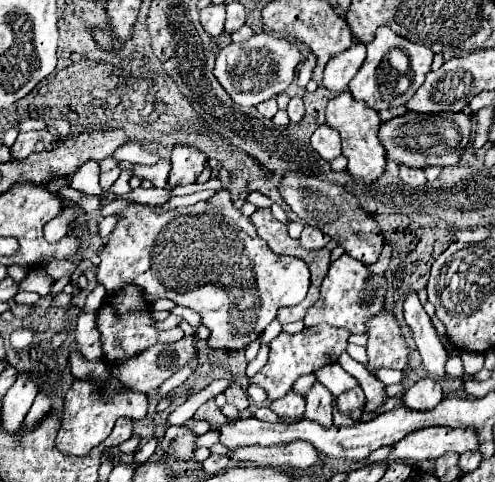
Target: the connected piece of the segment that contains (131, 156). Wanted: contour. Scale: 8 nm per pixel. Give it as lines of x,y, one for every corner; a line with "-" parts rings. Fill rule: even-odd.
132,143
122,145
122,147
118,147
118,151
114,151
114,153
112,153
112,157
114,157
114,159
118,159
118,161
146,163
146,165
154,165
154,163
160,159
156,153
150,153
150,151
142,149
142,145
140,145
140,143
136,143
136,145
132,145

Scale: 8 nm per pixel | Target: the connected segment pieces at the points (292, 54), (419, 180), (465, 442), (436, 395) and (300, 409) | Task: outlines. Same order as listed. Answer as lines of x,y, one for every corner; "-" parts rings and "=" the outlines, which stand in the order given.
268,33
252,35
244,43
230,43
218,51
214,75
232,101
240,107
256,107
258,103
282,93
294,79
294,69
302,55
298,47
286,39
278,39
=
400,167
400,179
404,183
408,183
410,187
424,187
428,181
426,181
426,175
424,175
424,169
410,169
410,167
=
426,427
422,431
412,431
402,441
392,445
390,457
394,461
424,461
438,459
444,453
464,453
478,447
478,437
472,429
452,429
452,427
=
422,379
414,383
402,397
404,407
412,411
430,411
444,399
442,387
434,379
=
290,391
290,395
276,399
270,403
270,409
280,417
280,419
288,419
288,421
296,421
304,415
304,397
300,397
298,393

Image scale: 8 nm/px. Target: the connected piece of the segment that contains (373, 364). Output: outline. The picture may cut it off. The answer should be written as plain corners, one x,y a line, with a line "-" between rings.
388,309
378,311
370,323
366,323
368,329
368,363
366,369
374,375
376,369
388,367
388,369
406,369
408,367
408,343
402,335
402,329
396,321
396,315

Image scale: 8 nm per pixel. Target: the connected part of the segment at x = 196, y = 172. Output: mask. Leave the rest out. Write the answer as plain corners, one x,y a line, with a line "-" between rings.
176,145
172,149
170,163
172,163
172,169
170,169
168,185
188,185
200,177
206,165
206,155
196,151
194,147

